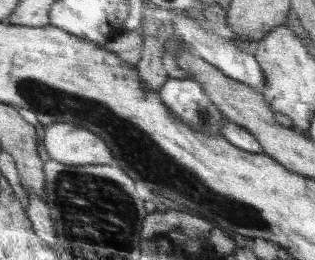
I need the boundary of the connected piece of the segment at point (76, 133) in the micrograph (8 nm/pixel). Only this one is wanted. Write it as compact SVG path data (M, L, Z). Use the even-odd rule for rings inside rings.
M68 122L43 128L42 146L45 157L62 164L114 164L109 148L100 136Z

